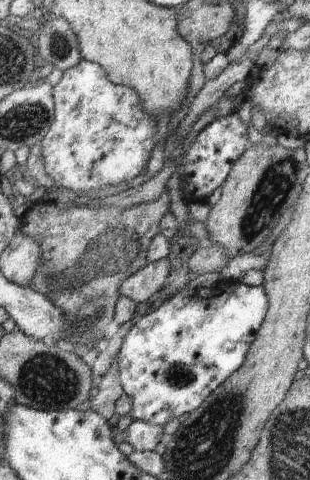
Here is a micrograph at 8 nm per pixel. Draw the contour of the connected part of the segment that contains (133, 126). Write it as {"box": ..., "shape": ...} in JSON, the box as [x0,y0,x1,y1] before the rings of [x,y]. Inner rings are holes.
{"box":[40,60,157,192],"shape":[[[83,60],[63,73],[62,79],[54,85],[52,97],[55,106],[53,126],[40,143],[40,153],[44,171],[55,187],[74,192],[90,191],[125,181],[132,183],[134,177],[144,173],[156,145],[153,139],[157,123],[146,115],[138,95],[130,87],[111,83],[100,65]]]}

